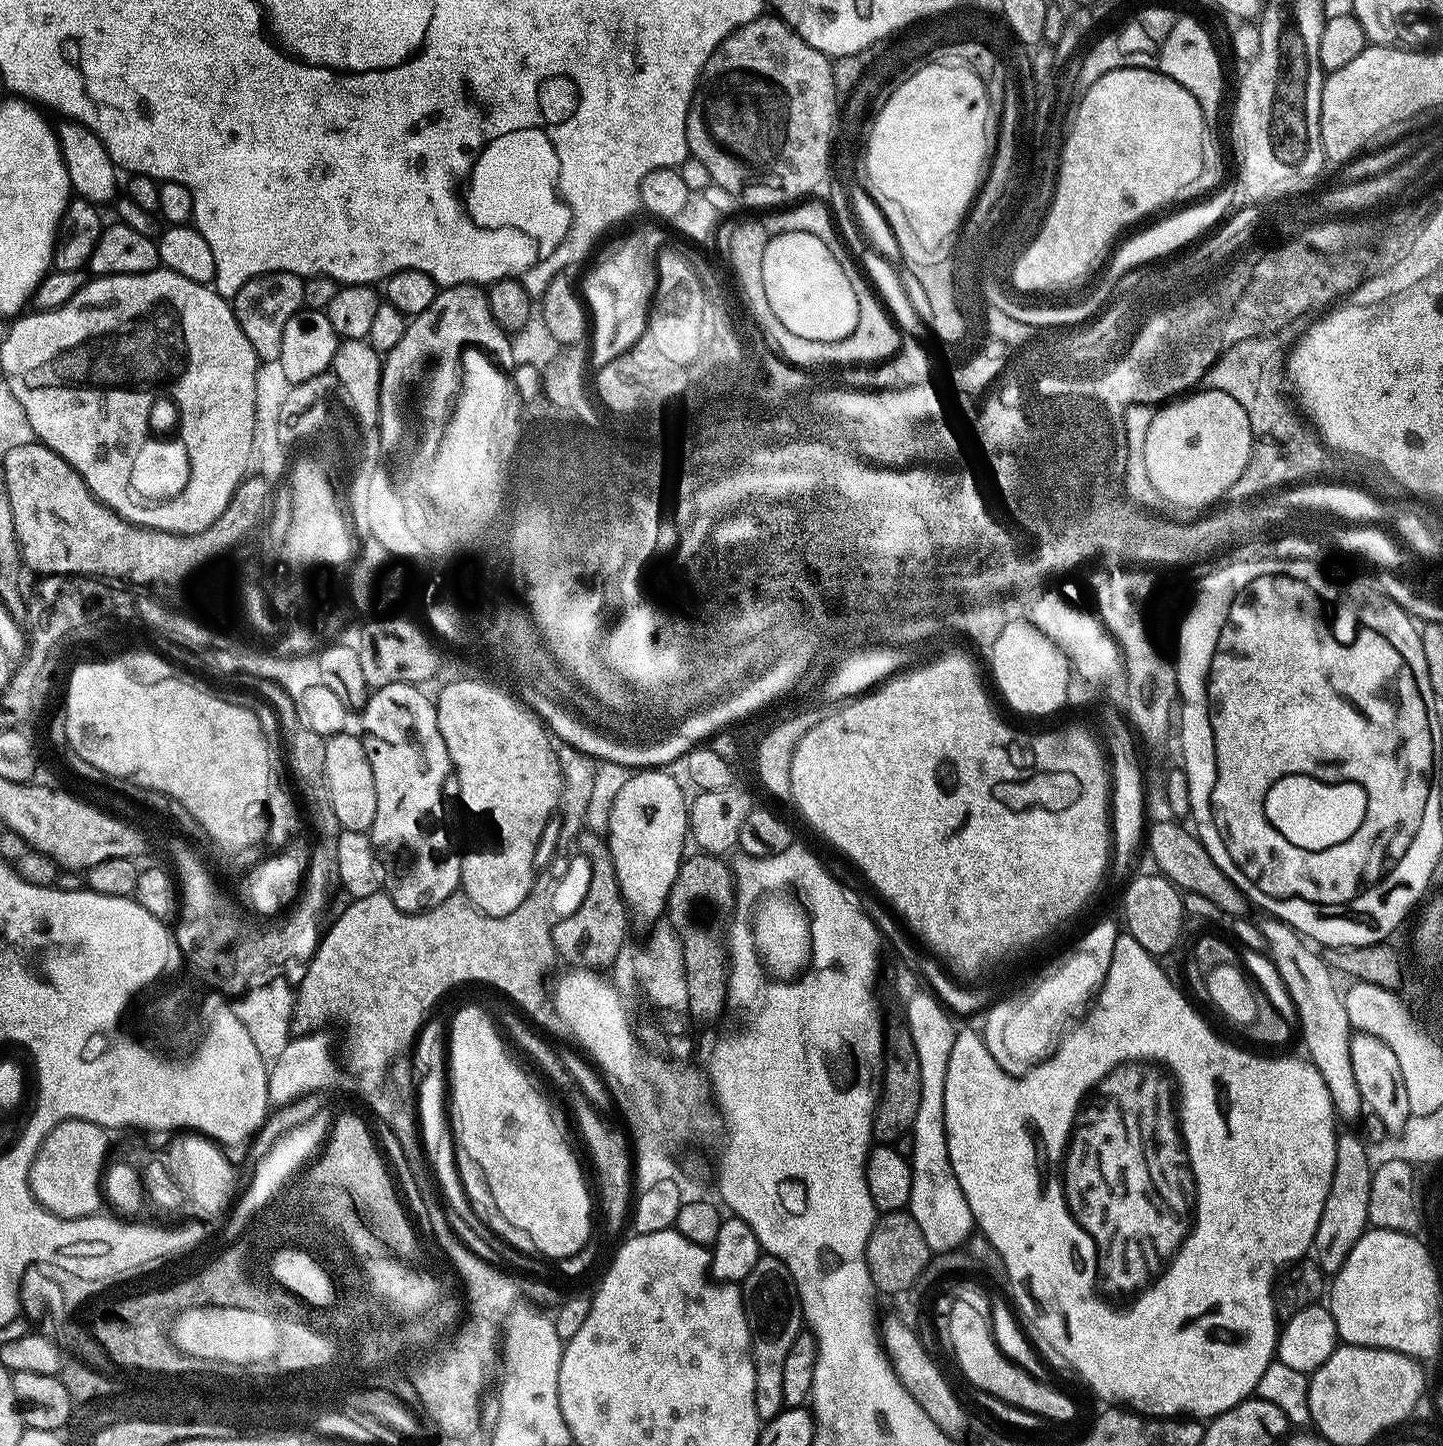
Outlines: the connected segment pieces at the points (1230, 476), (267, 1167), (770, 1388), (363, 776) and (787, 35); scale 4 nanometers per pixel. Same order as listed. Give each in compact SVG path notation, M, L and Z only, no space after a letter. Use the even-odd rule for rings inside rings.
M1204 388L1198 391L1170 402L1170 410L1166 408L1166 412L1156 418L1150 430L1152 444L1148 446L1158 448L1158 460L1154 460L1154 468L1158 470L1154 470L1152 480L1160 490L1164 490L1166 496L1170 496L1172 505L1177 507L1188 508L1191 504L1202 506L1212 503L1215 497L1225 497L1232 485L1246 473L1251 465L1249 462L1254 435L1244 406L1234 400L1230 394L1218 389Z
M322 1114L294 1127L285 1133L280 1134L268 1152L259 1160L247 1186L245 1192L237 1197L233 1208L229 1211L225 1219L225 1226L222 1230L223 1243L234 1243L243 1237L247 1231L246 1228L250 1222L254 1222L257 1216L265 1211L271 1202L287 1187L289 1182L317 1155L317 1152L323 1147L326 1132L323 1128Z
M767 1254L750 1270L742 1282L744 1313L748 1319L748 1333L752 1335L752 1361L756 1375L756 1412L761 1421L773 1420L784 1408L782 1398L782 1366L790 1346L802 1335L804 1312L800 1309L800 1295L790 1270L779 1260Z
M351 731L339 732L325 739L325 772L323 779L328 784L327 803L346 832L368 832L378 810L378 794L374 790L374 770L366 758L364 741L359 735L351 736Z
M761 14L757 20L746 22L741 28L731 32L716 47L714 54L710 54L706 66L700 71L696 93L692 96L692 104L688 107L686 142L691 159L702 162L702 166L706 166L706 170L710 170L712 183L732 195L737 205L744 207L745 204L748 208L776 210L781 206L791 205L812 193L813 185L821 179L821 173L824 172L824 158L829 131L832 129L832 116L838 106L838 93L834 84L832 63L833 61L829 57L825 56L823 52L814 50L814 46L807 44L787 22L775 14Z

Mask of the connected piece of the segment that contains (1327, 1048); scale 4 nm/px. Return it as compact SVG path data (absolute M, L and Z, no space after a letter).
M1267 914L1259 918L1261 920L1258 920L1258 927L1262 938L1266 938L1268 947L1266 955L1281 975L1289 998L1296 1008L1299 1035L1300 1032L1304 1035L1304 1044L1312 1051L1310 1059L1329 1088L1335 1115L1352 1120L1362 1112L1362 1101L1358 1082L1354 1082L1349 1054L1349 1042L1354 1029L1346 1014L1341 989L1336 989L1337 977L1319 957L1317 949L1289 924Z

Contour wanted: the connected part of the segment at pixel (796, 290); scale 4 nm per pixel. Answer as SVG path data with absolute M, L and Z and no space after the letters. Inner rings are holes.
M783 232L771 237L765 243L762 254L762 286L764 297L770 310L798 338L810 338L814 342L838 342L845 340L858 326L858 298L854 298L854 290L850 281L838 266L838 258L830 254L830 246L822 242L822 238L814 238L814 234L805 232Z

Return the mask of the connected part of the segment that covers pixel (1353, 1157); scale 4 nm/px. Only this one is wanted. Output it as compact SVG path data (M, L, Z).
M1341 1131L1336 1137L1336 1150L1332 1185L1310 1251L1311 1259L1326 1274L1335 1274L1344 1265L1350 1250L1369 1227L1368 1203L1373 1170L1367 1161L1366 1144L1354 1133Z

